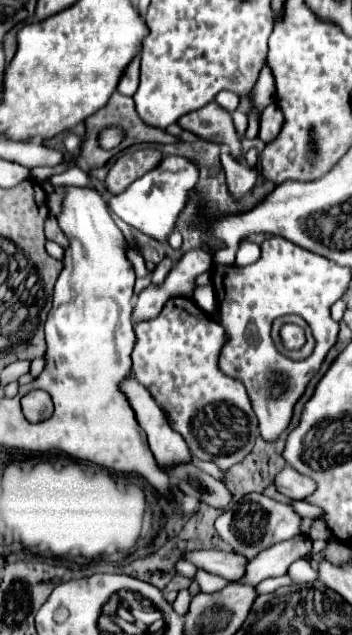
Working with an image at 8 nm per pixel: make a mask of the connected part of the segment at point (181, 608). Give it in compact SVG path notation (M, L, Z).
M180 590L178 598L176 598L176 612L178 612L180 616L184 616L184 614L188 612L188 606L190 606L190 600L192 600L190 592L188 592L188 590Z

